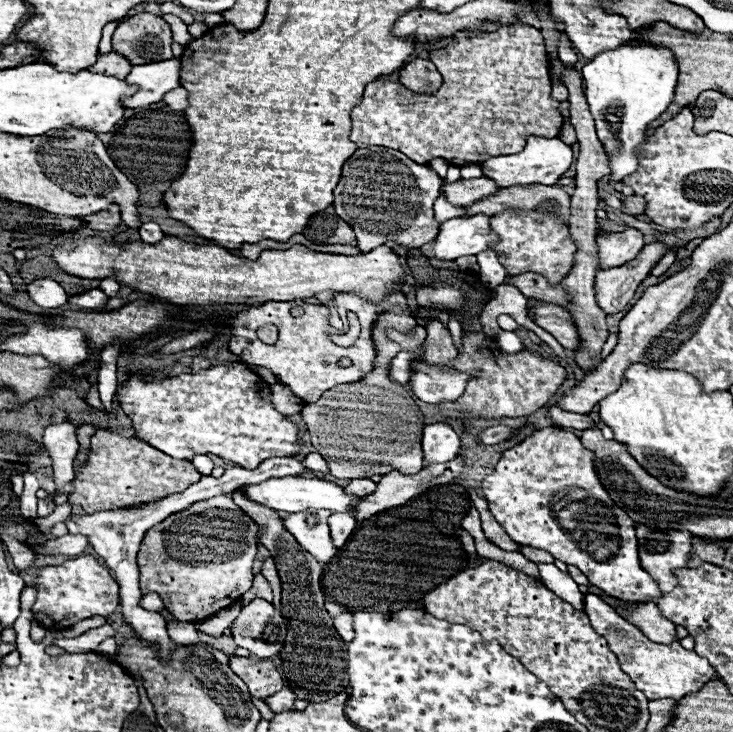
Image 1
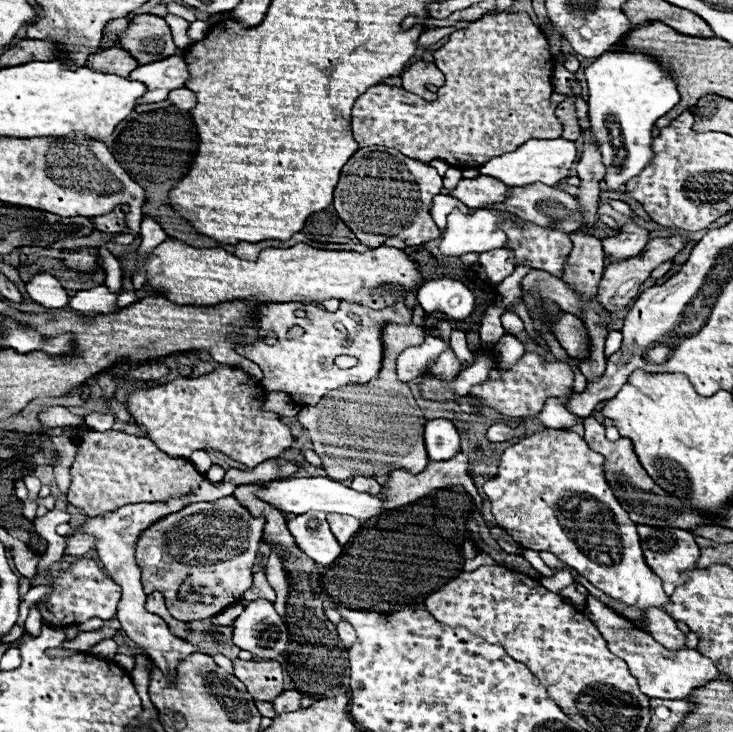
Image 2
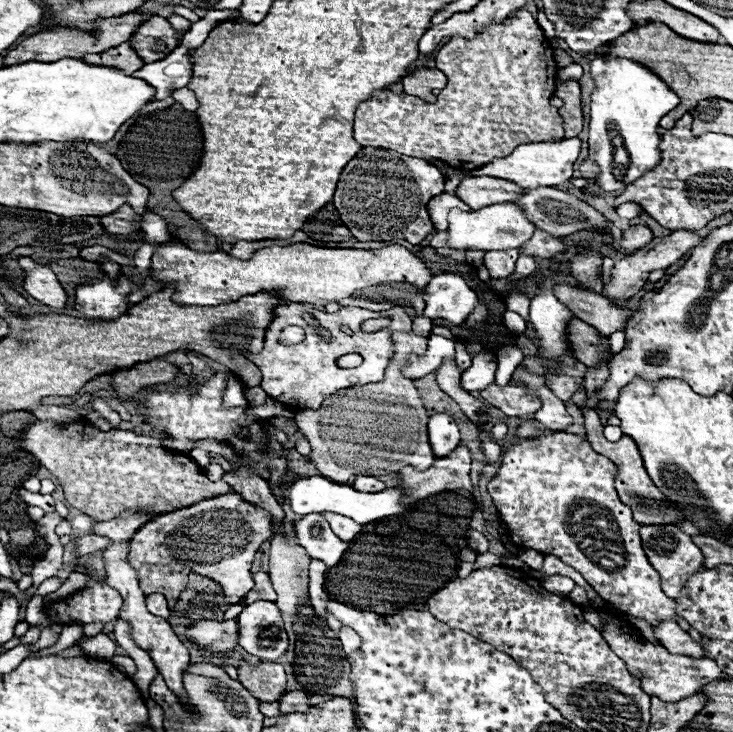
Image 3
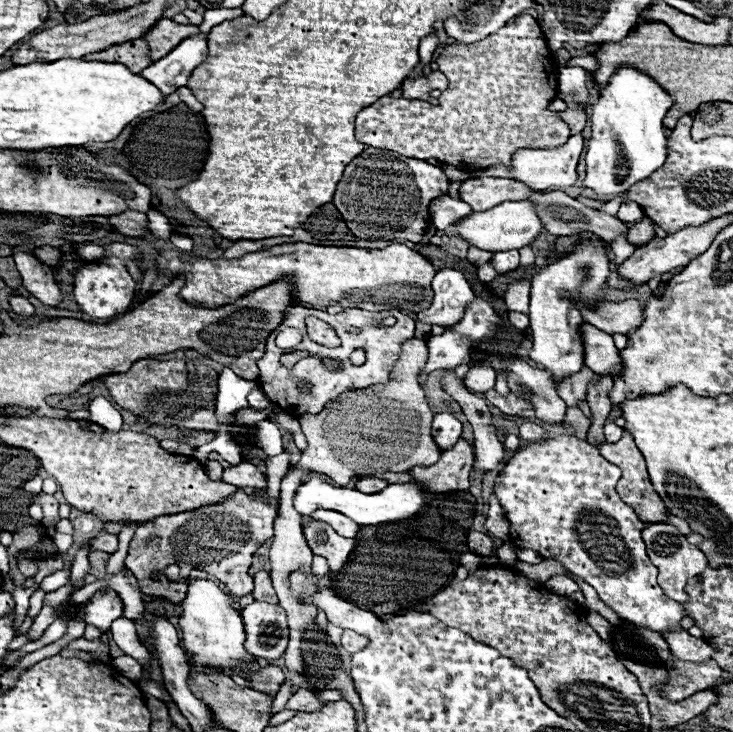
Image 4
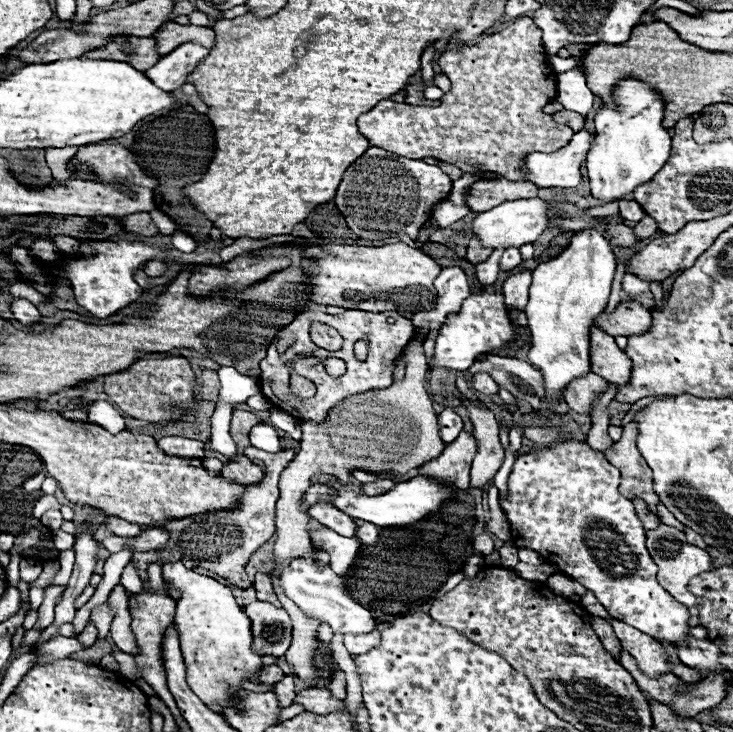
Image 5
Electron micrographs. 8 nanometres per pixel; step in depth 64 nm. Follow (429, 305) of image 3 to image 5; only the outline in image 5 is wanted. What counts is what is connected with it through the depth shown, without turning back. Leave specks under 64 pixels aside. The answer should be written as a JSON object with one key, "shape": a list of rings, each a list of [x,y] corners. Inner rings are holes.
{"shape":[[[442,268],[440,276],[434,280],[436,292],[436,306],[428,312],[418,312],[414,314],[412,322],[414,326],[426,328],[426,330],[436,330],[442,324],[448,322],[450,314],[458,314],[462,308],[462,302],[470,296],[470,286],[466,280],[466,274],[462,268]]]}

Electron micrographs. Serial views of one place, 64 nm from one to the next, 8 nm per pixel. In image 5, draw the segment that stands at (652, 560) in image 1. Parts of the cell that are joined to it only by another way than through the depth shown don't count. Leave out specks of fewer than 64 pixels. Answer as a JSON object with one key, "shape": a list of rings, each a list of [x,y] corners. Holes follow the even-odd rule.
{"shape":[[[660,524],[656,530],[646,532],[646,548],[648,548],[652,560],[658,564],[658,582],[662,584],[662,588],[670,596],[674,596],[678,602],[686,604],[688,608],[696,606],[696,598],[686,590],[686,586],[692,576],[698,576],[698,574],[708,572],[712,568],[708,552],[698,546],[688,544],[684,538],[684,532],[672,528],[672,526],[666,526],[666,524]]]}

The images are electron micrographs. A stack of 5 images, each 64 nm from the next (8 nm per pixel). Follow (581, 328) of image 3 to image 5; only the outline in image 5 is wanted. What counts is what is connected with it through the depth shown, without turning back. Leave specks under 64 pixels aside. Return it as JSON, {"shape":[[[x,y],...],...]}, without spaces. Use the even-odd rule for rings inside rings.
{"shape":[[[590,328],[590,344],[592,344],[592,372],[602,376],[610,384],[628,384],[630,380],[630,360],[628,356],[616,346],[614,338],[600,328]]]}

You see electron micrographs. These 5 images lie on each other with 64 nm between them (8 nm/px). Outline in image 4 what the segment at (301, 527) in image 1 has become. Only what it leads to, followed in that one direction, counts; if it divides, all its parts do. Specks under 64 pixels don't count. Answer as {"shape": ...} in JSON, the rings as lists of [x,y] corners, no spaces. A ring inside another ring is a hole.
{"shape":[[[308,518],[304,524],[304,538],[316,556],[324,556],[332,572],[340,570],[354,548],[354,540],[338,536],[328,524]]]}

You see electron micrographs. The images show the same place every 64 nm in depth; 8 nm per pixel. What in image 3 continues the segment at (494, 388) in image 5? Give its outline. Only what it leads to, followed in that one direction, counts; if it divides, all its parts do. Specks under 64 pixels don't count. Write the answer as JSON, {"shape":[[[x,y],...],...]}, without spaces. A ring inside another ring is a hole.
{"shape":[[[476,354],[472,360],[472,366],[462,372],[460,386],[466,392],[474,390],[484,390],[488,384],[494,382],[494,372],[496,372],[496,360],[492,354]]]}

